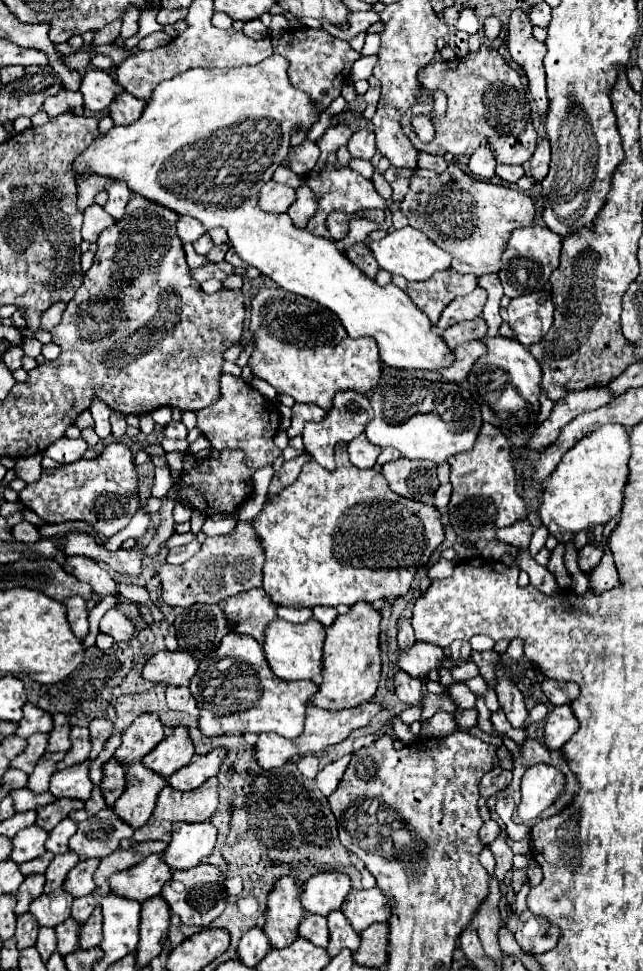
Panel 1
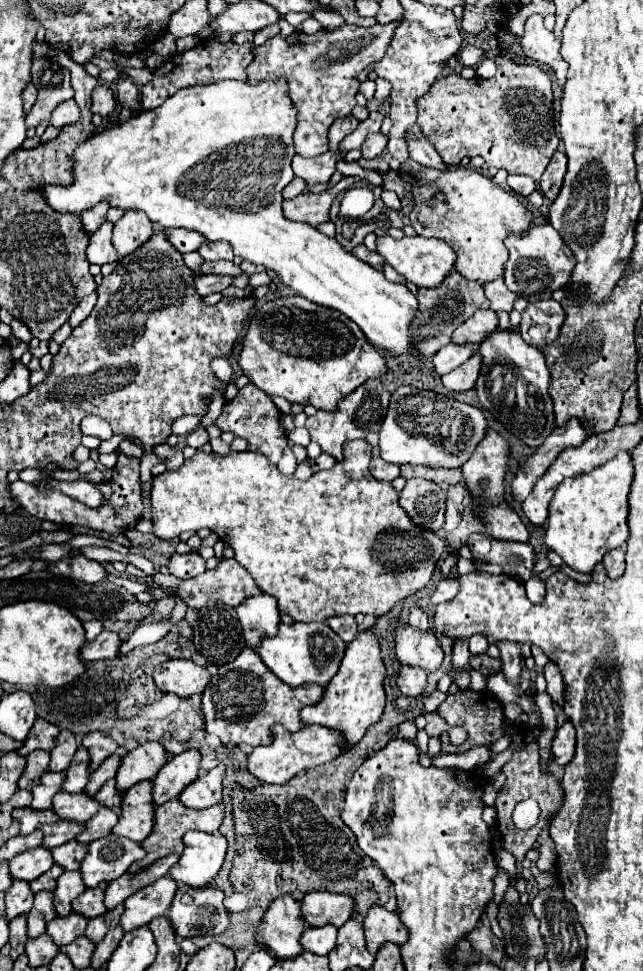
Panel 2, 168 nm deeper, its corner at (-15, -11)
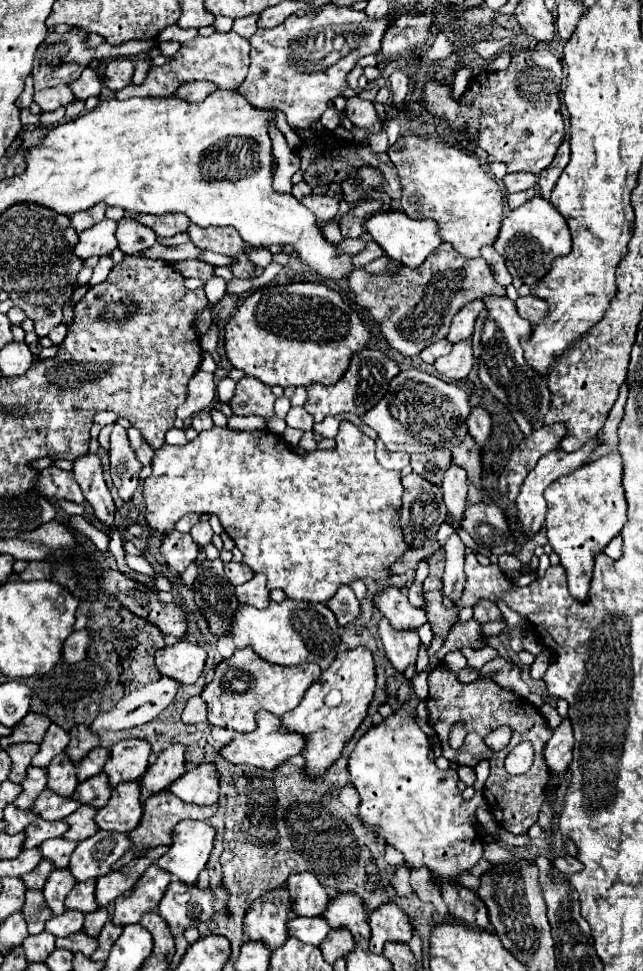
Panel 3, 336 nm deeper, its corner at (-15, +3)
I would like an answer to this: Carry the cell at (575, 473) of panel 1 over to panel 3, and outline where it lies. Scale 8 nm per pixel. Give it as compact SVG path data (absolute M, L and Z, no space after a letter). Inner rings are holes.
M618 452L604 456L592 464L584 464L576 472L552 482L544 498L548 502L546 534L554 552L560 556L560 564L568 574L570 594L586 602L592 580L594 556L600 554L608 542L620 534L626 524L626 500L622 488L622 458Z

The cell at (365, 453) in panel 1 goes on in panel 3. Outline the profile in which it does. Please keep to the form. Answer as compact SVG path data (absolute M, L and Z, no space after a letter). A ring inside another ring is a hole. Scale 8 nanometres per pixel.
M376 440L376 458L386 470L402 470L404 466L410 464L410 456L408 454L390 452L390 450L384 448L384 444L380 444L380 440Z

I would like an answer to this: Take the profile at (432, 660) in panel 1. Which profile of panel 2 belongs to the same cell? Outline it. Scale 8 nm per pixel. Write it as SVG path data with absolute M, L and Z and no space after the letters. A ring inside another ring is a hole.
M412 626L396 628L396 656L404 666L416 666L432 674L442 666L444 652L434 632L420 632Z

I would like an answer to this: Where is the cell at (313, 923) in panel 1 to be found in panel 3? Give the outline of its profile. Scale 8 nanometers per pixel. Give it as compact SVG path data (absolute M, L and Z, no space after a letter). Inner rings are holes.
M292 916L288 922L288 934L298 938L304 944L318 946L330 932L330 926L322 920L322 916L316 918L300 918Z

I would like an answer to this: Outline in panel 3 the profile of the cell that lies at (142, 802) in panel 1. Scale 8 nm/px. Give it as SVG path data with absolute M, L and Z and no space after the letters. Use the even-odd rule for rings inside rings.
M138 782L118 784L112 790L108 804L96 812L96 824L100 830L108 832L132 832L142 818L140 788Z

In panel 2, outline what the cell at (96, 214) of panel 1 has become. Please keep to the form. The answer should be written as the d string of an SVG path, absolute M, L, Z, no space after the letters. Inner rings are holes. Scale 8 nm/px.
M104 222L90 238L88 250L86 250L88 262L90 264L108 264L108 262L116 262L118 254L116 248L112 246L112 222Z

